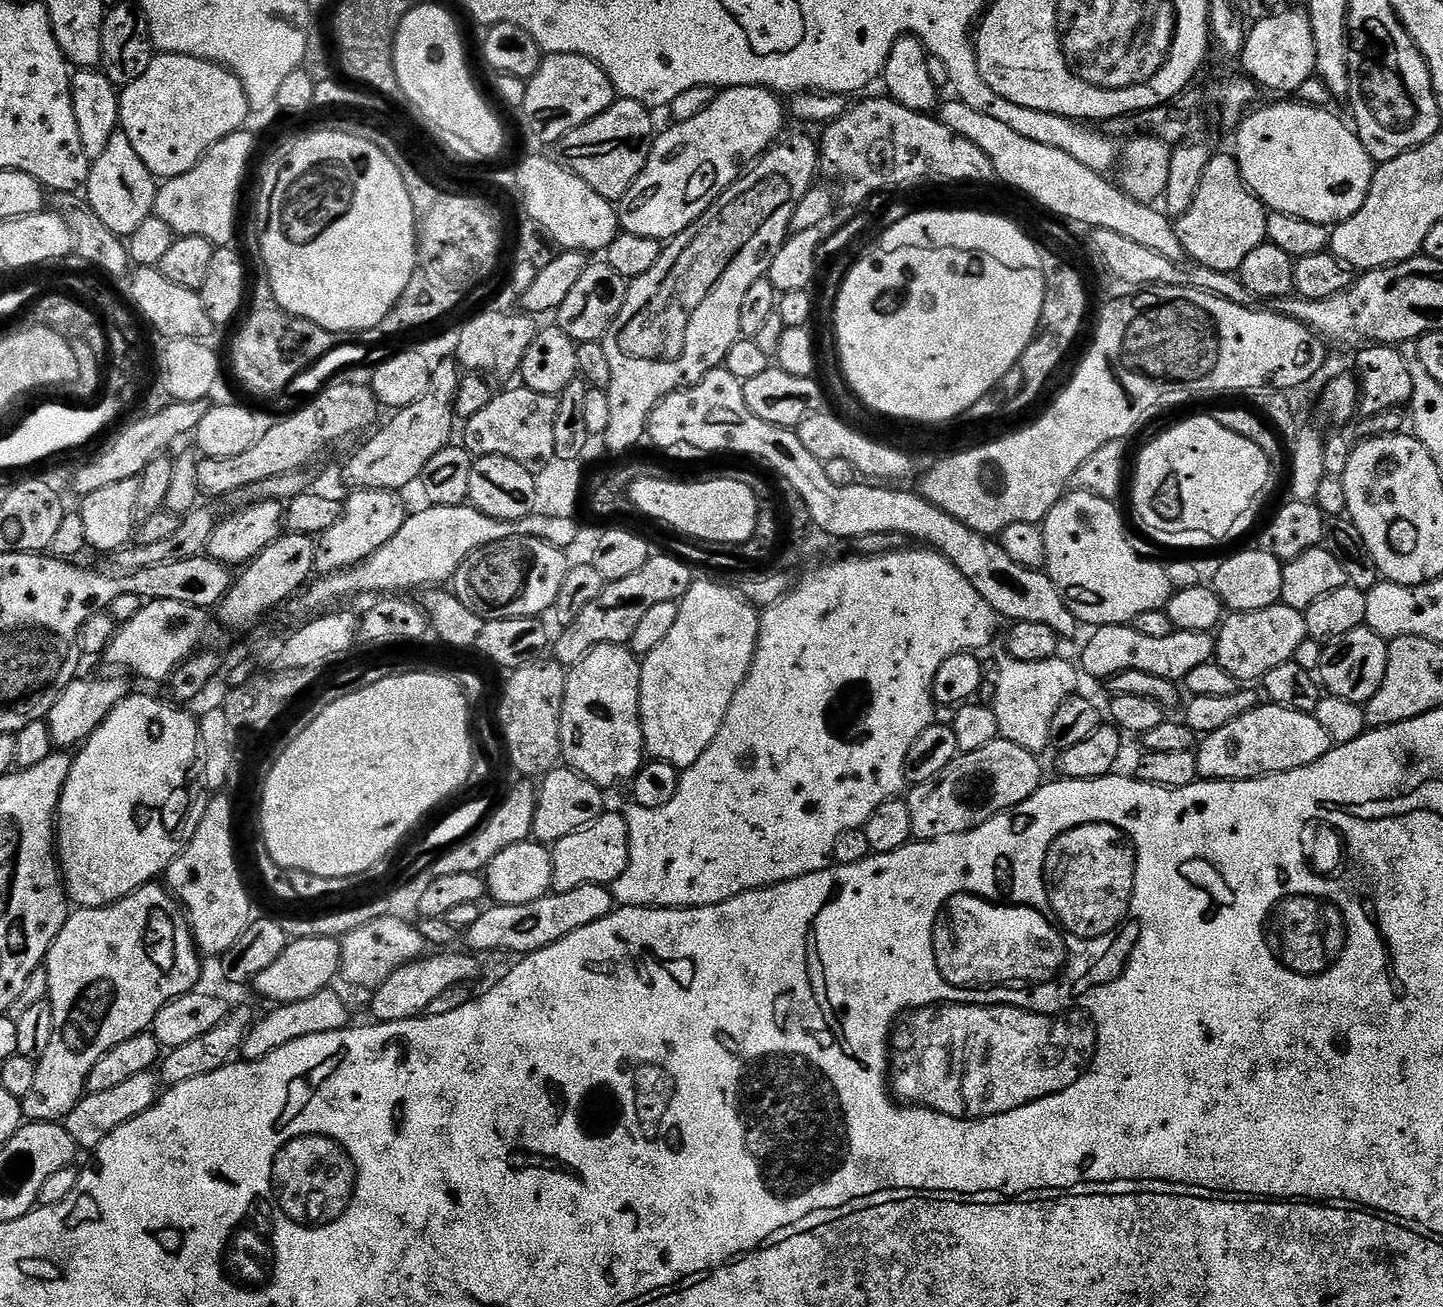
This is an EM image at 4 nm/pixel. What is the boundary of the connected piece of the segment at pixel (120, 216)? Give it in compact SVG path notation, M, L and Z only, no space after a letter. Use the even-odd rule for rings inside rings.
M117 130L106 145L106 150L98 154L98 158L91 161L88 169L86 185L86 203L94 214L116 236L127 238L146 222L146 218L153 215L156 206L157 177L138 158L138 150L134 150L133 143L124 131Z

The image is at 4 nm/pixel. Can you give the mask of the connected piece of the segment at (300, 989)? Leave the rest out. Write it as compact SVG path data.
M302 936L293 939L282 950L277 960L262 970L254 981L254 989L264 1000L273 1000L279 1006L290 1002L302 1002L302 998L310 998L314 994L325 991L332 979L340 975L341 941L334 936Z

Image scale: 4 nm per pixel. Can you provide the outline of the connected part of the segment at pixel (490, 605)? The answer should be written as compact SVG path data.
M511 536L509 540L494 542L490 546L480 548L462 562L454 577L454 594L470 610L479 616L486 616L490 620L513 620L530 616L543 617L544 611L555 609L558 590L562 590L562 582L566 578L570 567L565 553L545 540L530 538L529 536Z

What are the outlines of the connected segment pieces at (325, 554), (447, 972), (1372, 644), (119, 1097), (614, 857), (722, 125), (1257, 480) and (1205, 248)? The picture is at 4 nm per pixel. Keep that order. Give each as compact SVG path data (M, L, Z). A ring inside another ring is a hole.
M361 488L351 493L349 500L343 501L344 513L316 540L316 572L327 574L341 572L360 564L370 554L382 550L398 530L407 522L410 508L404 505L400 492L381 488Z
M444 950L436 954L440 956L428 954L411 963L401 965L396 972L390 975L390 978L386 979L386 982L371 993L372 1012L376 1015L373 1017L382 1024L417 1019L421 1014L427 1013L430 1002L446 994L450 986L475 981L477 957L467 951L464 951L465 953L452 951Z
M1367 626L1355 628L1350 630L1350 634L1324 645L1318 679L1327 695L1367 705L1368 700L1378 694L1382 678L1386 678L1387 661L1388 640Z
M155 1071L134 1074L134 1078L129 1078L127 1082L113 1086L110 1090L88 1092L76 1103L74 1110L70 1110L62 1123L70 1138L74 1138L77 1149L95 1150L110 1133L118 1130L118 1126L138 1118L138 1114L152 1107L161 1092L162 1084Z
M605 810L597 818L595 824L589 824L586 828L579 828L576 832L566 834L566 838L562 838L557 844L551 845L550 851L552 854L552 865L554 866L552 892L569 892L578 886L586 886L587 884L611 886L615 880L622 878L622 874L628 865L628 859L630 858L630 834L628 833L624 817L619 811Z
M725 88L714 98L714 102L710 102L706 110L702 110L702 114L698 114L698 118L690 118L681 124L673 123L672 128L666 129L665 132L663 129L655 137L652 153L642 174L634 182L634 186L630 186L623 200L619 201L621 229L638 238L650 238L661 242L667 242L685 232L698 217L709 212L714 201L731 184L740 179L742 170L759 161L760 157L781 139L780 131L784 128L786 104L779 99L783 100L771 88Z
M1215 415L1192 416L1173 428L1168 428L1157 440L1152 440L1140 452L1136 460L1136 481L1132 484L1132 504L1146 527L1176 536L1188 532L1200 532L1208 540L1224 540L1232 527L1252 508L1252 503L1264 492L1268 479L1274 476L1274 470L1254 446L1242 438L1242 434L1234 434L1234 430L1226 430L1216 421Z
M1216 154L1206 166L1206 174L1202 174L1202 186L1198 186L1190 210L1175 221L1176 233L1189 261L1201 268L1236 274L1250 250L1258 250L1258 246L1267 241L1268 214L1269 209L1242 178L1235 155Z

